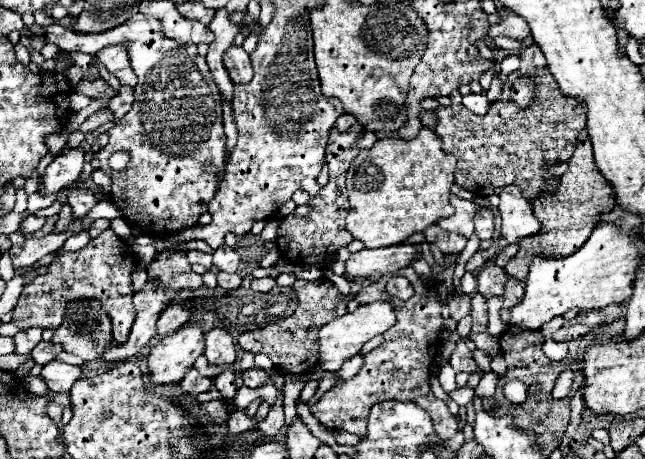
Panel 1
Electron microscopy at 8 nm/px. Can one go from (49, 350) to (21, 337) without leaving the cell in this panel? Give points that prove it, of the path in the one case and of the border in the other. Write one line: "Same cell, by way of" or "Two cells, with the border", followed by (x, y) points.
Two cells, with the border (30, 354), (30, 352), (32, 352), (32, 350), (42, 341)

